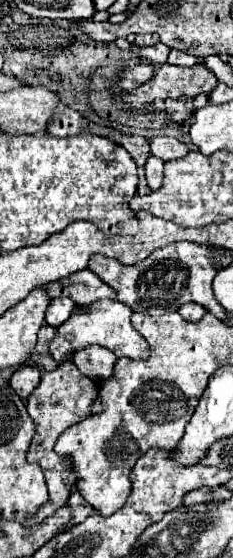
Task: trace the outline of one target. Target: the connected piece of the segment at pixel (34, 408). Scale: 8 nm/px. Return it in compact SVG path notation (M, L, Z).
M63 361L57 371L45 371L41 375L41 383L37 385L37 389L29 395L27 399L27 411L29 411L29 417L33 419L35 423L35 437L31 441L31 447L27 451L27 461L33 461L41 467L41 471L45 473L45 483L47 483L47 489L49 489L49 501L45 505L41 505L41 511L35 513L33 517L29 517L23 525L25 527L31 527L35 525L37 521L53 515L61 505L67 503L69 499L69 493L71 493L71 487L75 485L75 473L65 469L63 467L63 461L65 457L57 455L53 451L53 445L57 441L57 437L71 425L83 421L89 413L91 413L91 403L93 399L97 397L97 385L85 377L75 365L73 361Z

